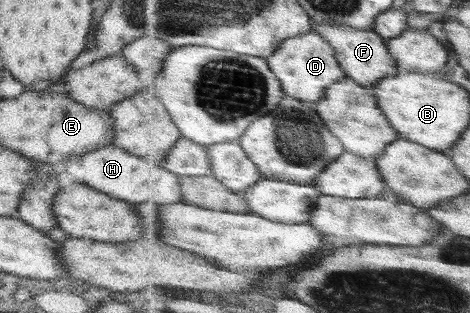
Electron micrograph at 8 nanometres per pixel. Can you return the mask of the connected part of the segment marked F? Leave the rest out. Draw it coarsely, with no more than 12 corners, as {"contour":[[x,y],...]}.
{"contour":[[314,21],[348,77],[373,87],[402,72],[388,39]]}

